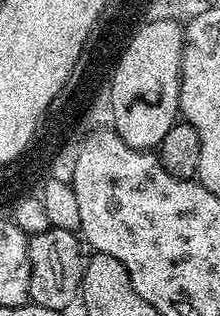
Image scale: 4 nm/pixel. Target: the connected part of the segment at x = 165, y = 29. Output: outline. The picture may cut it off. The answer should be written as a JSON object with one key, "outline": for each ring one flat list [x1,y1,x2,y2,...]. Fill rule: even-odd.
{"outline":[[152,25,137,37,121,61,113,87,113,105,117,125,124,133,123,143,127,143,127,147,142,151,156,150,163,135,178,124,181,108,181,61,177,57,179,45,180,37,173,25]]}

